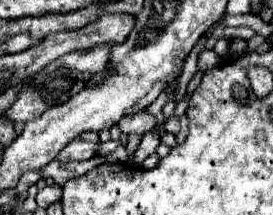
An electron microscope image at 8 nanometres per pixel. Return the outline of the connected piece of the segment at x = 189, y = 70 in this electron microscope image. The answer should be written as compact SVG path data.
M203 37L203 39L200 39L198 44L194 46L194 48L191 50L190 54L184 61L182 72L177 79L179 87L178 92L176 93L176 98L174 98L175 104L178 104L178 102L182 100L186 92L188 83L197 72L198 55L204 50L204 44L207 42L207 39L207 37Z

